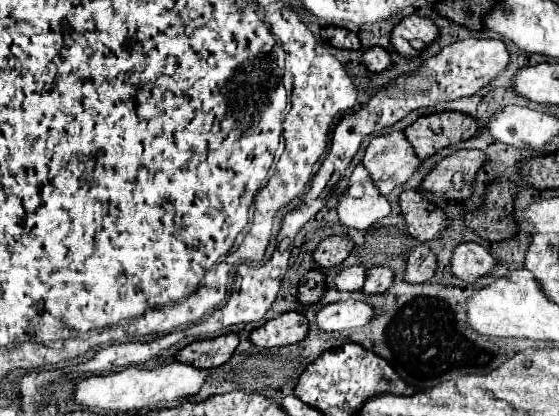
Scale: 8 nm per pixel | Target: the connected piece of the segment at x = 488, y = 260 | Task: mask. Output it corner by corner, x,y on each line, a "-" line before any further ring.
461,243
453,251
451,271
473,285
479,277
491,275
491,269
497,265
497,259
479,243

